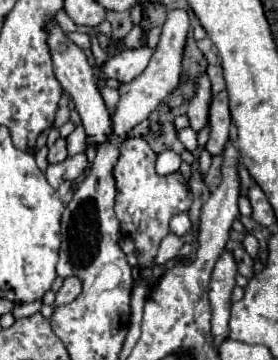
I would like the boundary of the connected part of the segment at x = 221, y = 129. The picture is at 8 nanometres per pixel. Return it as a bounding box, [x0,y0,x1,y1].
[207,90,231,156]

